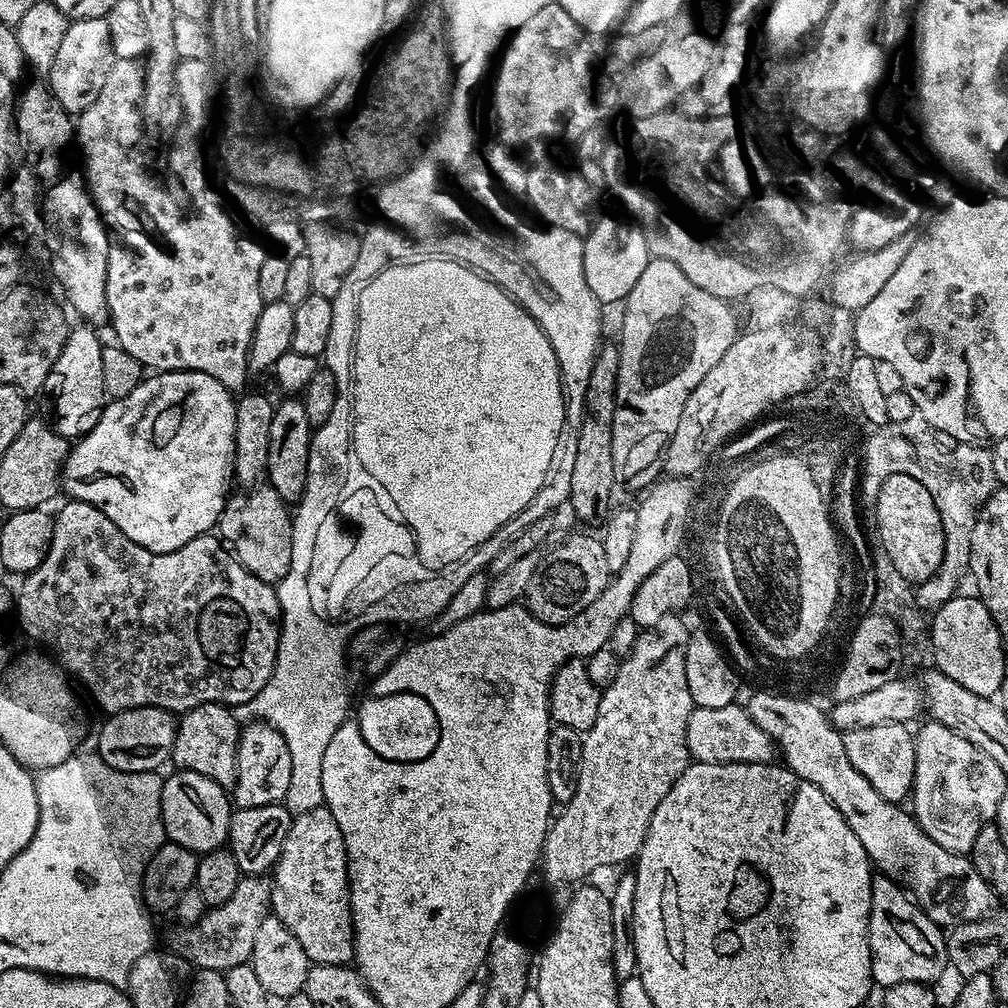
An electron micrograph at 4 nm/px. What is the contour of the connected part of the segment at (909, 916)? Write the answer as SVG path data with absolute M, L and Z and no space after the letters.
M883 874L872 877L868 945L872 955L872 979L881 989L902 982L931 985L932 980L950 968L948 941L940 925L923 912L897 881Z

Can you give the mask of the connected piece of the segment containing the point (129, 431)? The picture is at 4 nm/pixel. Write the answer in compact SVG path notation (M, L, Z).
M156 372L149 375L126 398L117 400L108 400L104 406L104 413L98 418L98 426L90 430L85 436L79 437L71 445L68 457L64 460L64 471L62 473L62 488L67 495L74 500L81 500L106 514L130 542L138 542L138 546L146 546L146 550L151 552L173 552L186 542L194 538L211 533L219 525L220 515L226 506L230 495L230 489L233 487L234 475L232 463L234 462L235 448L235 408L237 401L233 393L218 378L210 378L210 374L205 372Z

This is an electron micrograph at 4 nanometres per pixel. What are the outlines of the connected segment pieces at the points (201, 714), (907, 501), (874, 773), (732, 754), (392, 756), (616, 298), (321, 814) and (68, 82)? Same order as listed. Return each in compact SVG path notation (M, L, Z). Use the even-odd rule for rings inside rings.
M222 704L194 706L179 717L172 747L171 763L177 769L202 774L210 782L218 782L225 790L236 786L236 751L240 741L241 725L235 711Z
M890 474L878 492L876 518L882 546L902 578L917 586L938 570L943 556L942 522L934 499L918 478L909 474Z
M903 724L866 726L843 733L846 758L854 762L854 770L890 802L900 804L909 799L916 765L916 737Z
M733 702L717 708L693 707L686 722L686 746L689 757L702 764L766 764L777 755L778 749L766 732L759 728L758 722L750 718L747 707Z
M413 692L366 696L357 708L355 705L354 722L370 750L387 761L399 764L409 764L428 758L437 746L434 738L441 734L441 724L434 708L426 698Z
M631 215L624 216L604 216L593 223L592 229L588 235L583 237L584 249L582 250L582 274L586 276L586 286L590 288L590 294L600 305L608 304L619 305L634 290L634 285L638 283L638 277L641 276L642 270L646 270L650 255L646 246L646 234L644 227L638 223Z
M327 806L306 810L306 814L293 819L270 879L271 915L277 916L282 926L302 942L308 961L351 965L356 947L348 897L348 855L342 830L338 830L338 822L334 822L334 814Z
M86 18L69 23L66 38L62 38L62 47L54 57L54 66L46 73L52 95L65 112L79 114L94 106L94 102L102 94L102 86L106 86L106 74L110 74L110 66L115 60L116 56L110 46L107 19Z

